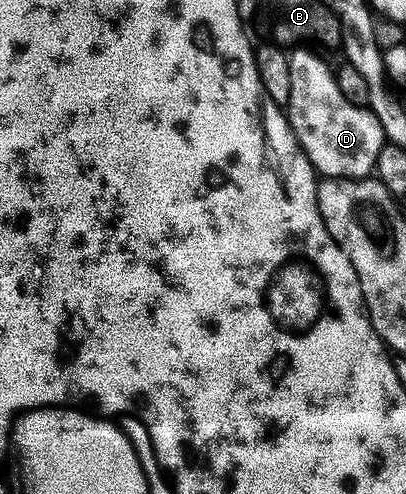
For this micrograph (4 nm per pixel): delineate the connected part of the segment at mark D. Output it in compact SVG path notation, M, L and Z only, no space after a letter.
M301 46L289 52L291 98L287 105L289 125L314 169L326 176L368 176L376 169L377 156L387 141L383 126L368 107L347 102L339 91L334 69L328 68L316 51Z

